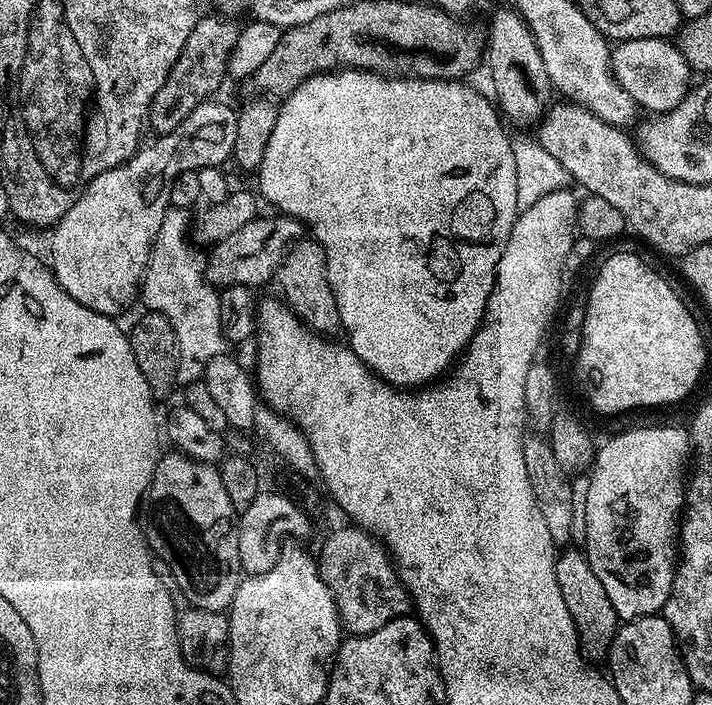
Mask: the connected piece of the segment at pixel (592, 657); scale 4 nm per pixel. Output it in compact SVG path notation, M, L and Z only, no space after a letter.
M565 547L556 558L556 577L558 590L562 590L562 599L566 601L570 618L574 618L574 626L580 635L581 652L590 662L607 661L612 639L616 637L616 629L622 621L610 603L602 582L598 582L598 574L594 574L587 555L579 547Z

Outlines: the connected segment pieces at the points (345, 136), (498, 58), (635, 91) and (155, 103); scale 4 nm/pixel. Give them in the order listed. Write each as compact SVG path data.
M341 68L334 72L322 72L319 76L311 76L309 80L303 80L290 95L283 97L282 103L279 105L276 113L274 128L270 130L270 140L266 142L266 152L262 154L262 162L258 169L261 192L259 192L259 195L261 197L264 195L265 198L276 207L273 209L275 209L277 213L285 216L292 216L294 219L300 221L301 225L308 227L309 224L309 226L312 227L311 235L322 246L322 250L326 254L326 274L328 275L328 281L332 287L334 298L338 302L340 328L342 332L348 335L348 337L346 337L348 347L352 348L354 354L358 354L360 361L362 361L371 372L375 372L384 383L401 390L415 390L441 379L441 377L457 363L458 357L472 341L474 334L480 328L483 321L488 299L494 290L498 262L502 258L502 250L506 250L506 242L510 238L512 227L518 215L518 183L515 173L514 150L512 149L513 137L503 132L503 128L506 128L506 124L502 119L501 113L498 111L497 105L493 103L489 97L488 101L478 89L471 88L470 85L464 83L468 82L465 82L463 79L421 80L419 78L393 78L391 75L381 74L376 70L365 70L362 68Z
M501 6L493 10L488 20L486 64L487 60L488 68L492 71L492 88L496 91L494 100L503 119L509 125L535 125L543 117L546 105L553 99L554 89L548 80L542 54L538 54L530 26L526 26L526 22L513 8Z
M668 38L619 41L612 48L612 73L630 94L630 98L634 98L641 109L648 111L649 108L649 113L652 114L669 112L683 102L690 91L688 79L694 76L693 69L688 67L679 47Z
M223 14L208 15L201 15L194 30L190 30L190 38L186 38L186 46L182 46L178 62L174 62L170 74L166 74L166 80L162 86L158 86L158 92L150 102L146 124L151 131L153 128L153 133L163 134L174 130L174 126L178 126L178 122L182 122L190 110L197 108L205 98L215 97L220 83L226 80L230 50L234 48L234 42L238 42L241 25Z

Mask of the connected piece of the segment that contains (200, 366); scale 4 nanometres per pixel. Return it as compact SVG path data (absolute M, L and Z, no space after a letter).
M169 206L163 212L162 223L158 228L158 234L152 243L150 258L147 260L147 268L141 280L140 302L143 302L147 311L162 313L170 326L173 327L176 356L176 383L187 386L199 381L203 377L206 364L211 358L227 353L230 344L226 341L221 330L220 320L220 295L216 286L209 283L204 276L204 261L196 252L197 247L190 241L188 229L190 218L183 207Z

